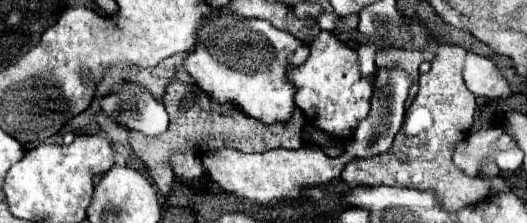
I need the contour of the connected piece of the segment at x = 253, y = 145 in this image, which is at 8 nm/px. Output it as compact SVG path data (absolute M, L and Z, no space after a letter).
M172 79L166 85L162 105L166 107L168 117L170 117L170 125L168 125L166 133L162 133L160 137L144 137L144 135L128 137L132 151L146 163L150 177L154 179L154 183L158 185L162 195L166 195L170 191L170 185L174 179L170 157L176 153L188 153L188 151L204 155L206 153L204 149L208 149L208 141L210 141L210 151L218 149L218 147L234 147L242 153L262 153L262 151L270 151L276 147L298 149L304 143L302 141L304 115L300 109L296 109L292 113L292 117L284 123L266 125L266 123L246 115L244 111L240 111L232 103L214 101L200 87L190 85L190 83L182 83L180 79Z

